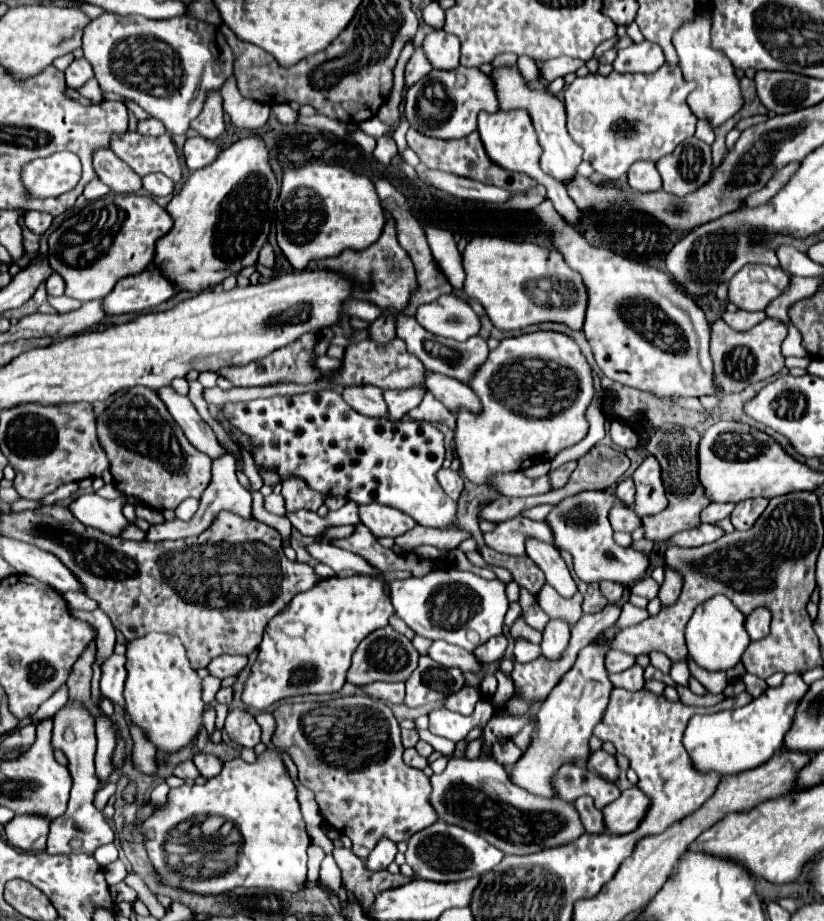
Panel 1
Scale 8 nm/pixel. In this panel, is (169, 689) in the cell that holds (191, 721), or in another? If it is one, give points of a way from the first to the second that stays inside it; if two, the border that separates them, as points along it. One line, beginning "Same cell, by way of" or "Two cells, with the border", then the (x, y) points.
Same cell, by way of (172, 709)

